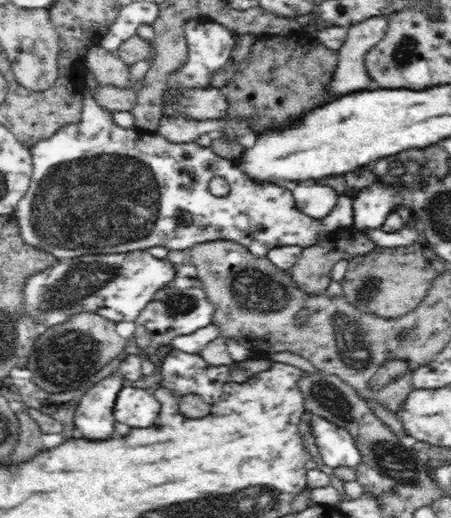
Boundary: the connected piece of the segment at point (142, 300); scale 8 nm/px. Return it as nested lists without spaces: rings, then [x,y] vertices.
[[[145,250],[104,255],[84,255],[60,260],[28,276],[24,283],[25,313],[44,328],[63,324],[76,313],[96,313],[114,323],[134,321],[146,304],[175,276],[177,266],[155,259]]]

